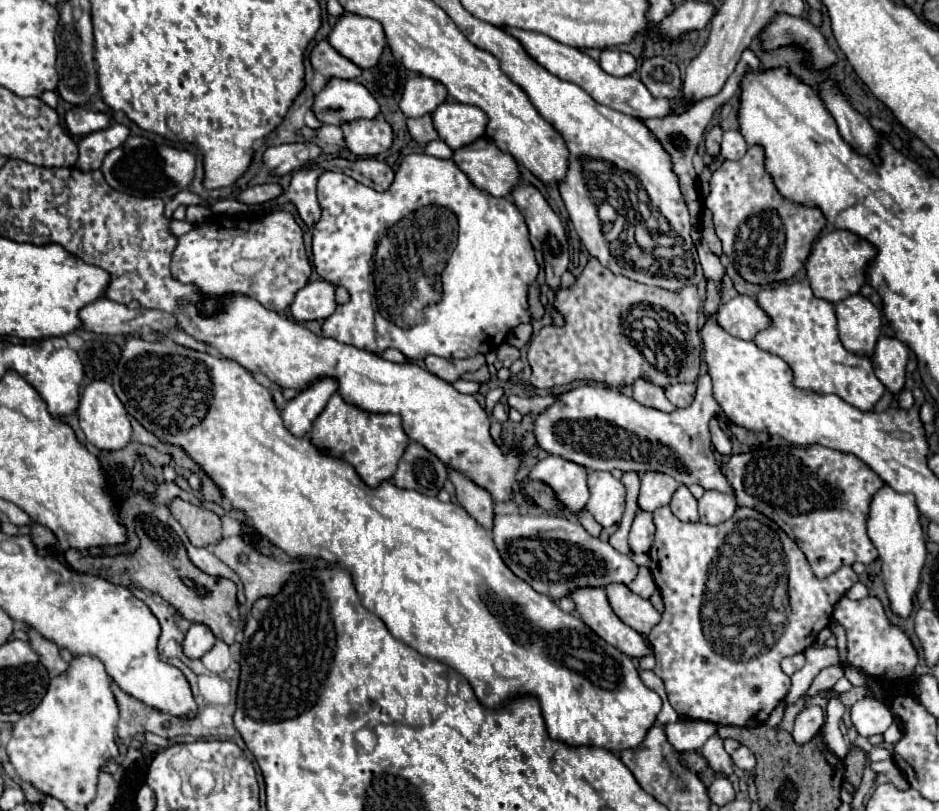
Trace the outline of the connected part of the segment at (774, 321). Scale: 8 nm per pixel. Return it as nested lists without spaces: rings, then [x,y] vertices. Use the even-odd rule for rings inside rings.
[[[808,282],[784,284],[766,288],[756,294],[758,306],[768,314],[770,328],[756,334],[758,348],[780,356],[794,372],[794,384],[802,390],[820,394],[836,394],[858,410],[872,410],[884,394],[884,384],[876,378],[872,358],[848,352],[836,332],[834,306],[828,300],[816,298]]]

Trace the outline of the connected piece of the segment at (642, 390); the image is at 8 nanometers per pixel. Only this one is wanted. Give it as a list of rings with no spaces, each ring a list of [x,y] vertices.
[[[642,378],[636,380],[634,386],[632,386],[632,390],[634,390],[634,394],[632,394],[634,400],[640,402],[640,404],[644,404],[644,406],[650,406],[650,408],[656,408],[656,410],[662,410],[662,412],[676,410],[674,404],[666,398],[664,388],[652,384],[650,380],[642,380]]]

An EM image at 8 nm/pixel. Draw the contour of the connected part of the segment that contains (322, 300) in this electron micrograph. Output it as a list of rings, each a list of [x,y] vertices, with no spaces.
[[[326,280],[310,282],[302,290],[296,292],[294,302],[290,304],[290,314],[296,322],[308,320],[326,320],[334,310],[334,286]]]

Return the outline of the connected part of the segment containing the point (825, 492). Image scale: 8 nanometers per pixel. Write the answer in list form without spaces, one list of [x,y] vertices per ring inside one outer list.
[[[818,444],[804,448],[758,446],[752,452],[730,456],[726,478],[734,488],[738,506],[754,508],[784,528],[806,554],[818,578],[844,564],[870,564],[878,558],[878,550],[866,534],[866,520],[872,496],[884,482],[856,456],[832,452]]]

